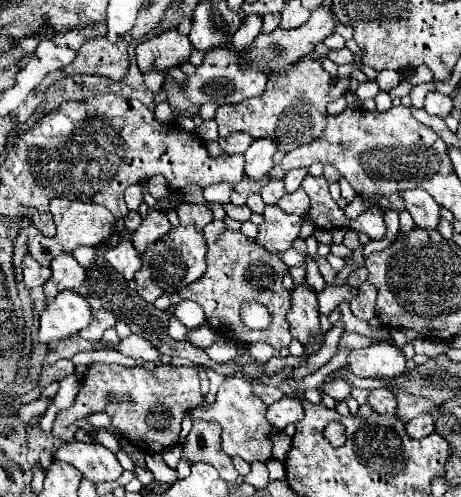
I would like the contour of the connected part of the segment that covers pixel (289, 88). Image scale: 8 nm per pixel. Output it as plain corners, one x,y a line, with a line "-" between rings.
303,58
289,66
285,72
273,74
261,96
231,106
219,106
215,116
219,134
227,136
235,130
241,130
253,138
269,138
277,142
279,150
291,152
321,136
327,116
325,108
331,100
337,100
349,88
349,80
349,76
331,76
315,58

